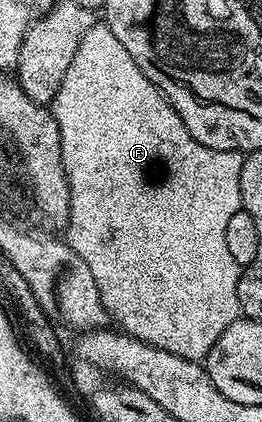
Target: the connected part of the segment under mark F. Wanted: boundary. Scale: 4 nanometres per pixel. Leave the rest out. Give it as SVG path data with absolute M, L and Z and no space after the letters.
M97 22L89 30L85 30L85 38L81 38L81 46L77 46L77 54L73 54L73 62L69 62L69 70L61 82L61 90L57 90L55 99L49 105L57 122L57 130L61 138L61 162L67 175L69 188L69 214L65 225L67 245L89 266L91 281L101 294L101 302L105 306L108 317L115 320L120 329L128 336L136 336L146 344L157 346L161 350L169 350L169 354L177 354L186 360L202 361L209 350L225 334L225 326L240 319L241 309L237 298L237 282L241 275L241 265L233 262L229 249L225 247L225 226L229 226L229 218L241 210L241 166L243 156L237 152L222 152L209 146L201 146L189 130L185 130L185 122L173 110L173 106L163 95L161 89L153 86L145 74L141 74L141 66L133 62L129 50L117 42L113 30L105 22Z

